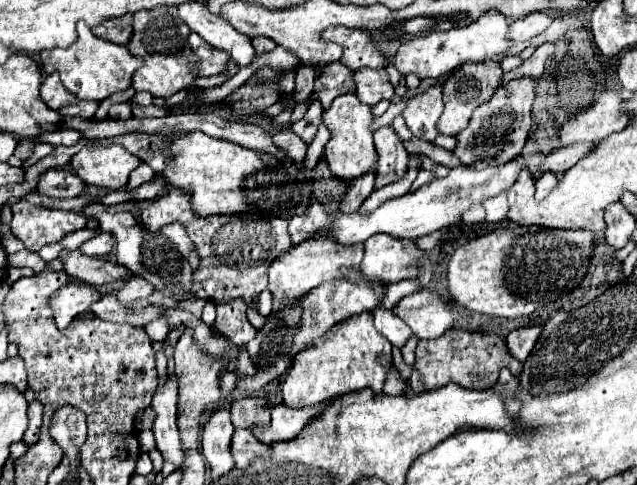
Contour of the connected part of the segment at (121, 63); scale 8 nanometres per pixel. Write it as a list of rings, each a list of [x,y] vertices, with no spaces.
[[[78,25],[78,39],[68,49],[48,49],[40,53],[40,63],[44,73],[60,73],[64,87],[80,99],[96,99],[102,101],[116,91],[124,91],[130,87],[132,73],[142,65],[140,57],[134,57],[126,47],[108,43],[96,37],[88,25]]]

